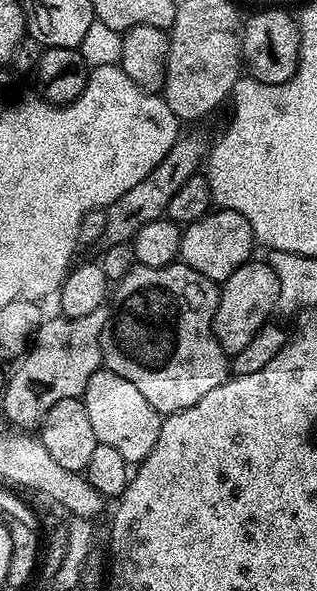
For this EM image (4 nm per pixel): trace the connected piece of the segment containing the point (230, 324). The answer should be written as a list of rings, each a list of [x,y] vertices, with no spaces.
[[[249,261],[234,269],[230,277],[220,287],[220,300],[214,313],[212,328],[216,334],[218,345],[222,345],[225,355],[237,355],[250,341],[254,341],[254,333],[262,329],[264,324],[273,318],[278,301],[278,277],[272,272],[267,262]]]

